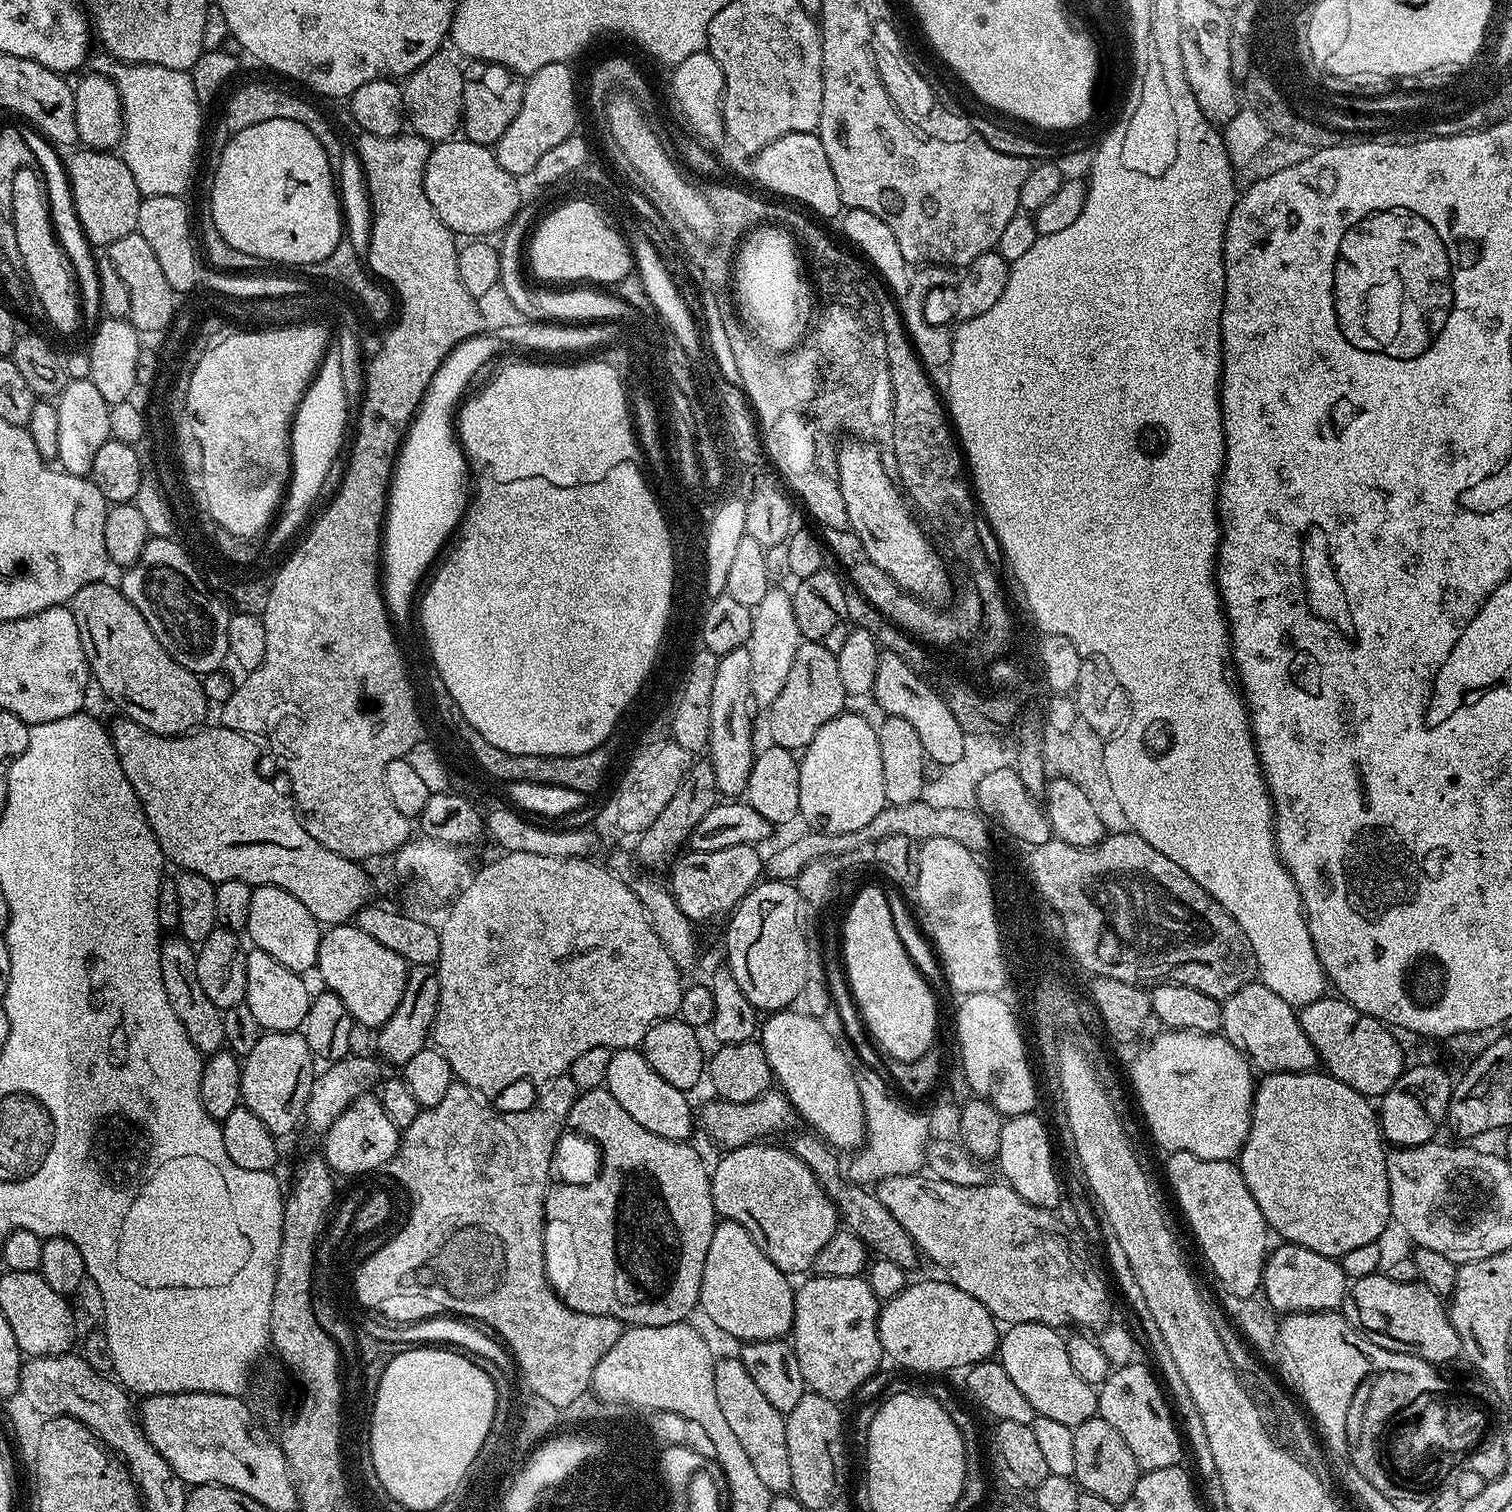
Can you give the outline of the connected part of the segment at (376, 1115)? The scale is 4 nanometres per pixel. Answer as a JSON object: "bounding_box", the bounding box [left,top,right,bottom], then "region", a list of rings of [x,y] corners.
{"bounding_box":[322,1095,401,1177],"region":[[[375,1095],[360,1096],[334,1121],[330,1130],[324,1133],[322,1155],[333,1173],[341,1177],[360,1176],[375,1168],[383,1169],[388,1159],[396,1153],[401,1135],[401,1129],[396,1128],[390,1118],[386,1118],[386,1110],[382,1110]]]}

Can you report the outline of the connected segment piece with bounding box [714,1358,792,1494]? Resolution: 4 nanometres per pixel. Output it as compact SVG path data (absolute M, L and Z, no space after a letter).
M720 1358L714 1370L714 1394L718 1394L718 1407L726 1418L726 1423L734 1429L734 1434L742 1441L743 1448L754 1465L758 1478L774 1494L788 1494L792 1491L790 1478L790 1453L786 1451L785 1413L774 1410L770 1402L758 1390L754 1378L746 1374L739 1358Z

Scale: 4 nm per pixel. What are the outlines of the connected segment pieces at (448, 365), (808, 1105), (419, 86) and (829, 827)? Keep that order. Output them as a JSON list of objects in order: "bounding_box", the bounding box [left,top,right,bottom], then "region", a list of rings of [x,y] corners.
[{"bounding_box":[382,334,502,621],"region":[[[496,334],[471,336],[458,346],[454,346],[450,354],[446,354],[434,378],[430,378],[430,386],[422,398],[420,407],[416,410],[416,418],[412,421],[404,443],[400,446],[388,497],[386,527],[382,533],[382,591],[384,602],[388,605],[393,621],[404,620],[411,612],[413,615],[414,601],[418,596],[416,583],[420,579],[421,581],[425,579],[426,573],[433,567],[432,559],[439,554],[440,547],[444,543],[445,545],[449,543],[450,537],[457,531],[470,503],[470,498],[464,492],[464,464],[460,464],[460,452],[456,452],[456,444],[452,444],[452,428],[448,428],[448,416],[452,414],[452,404],[456,404],[460,392],[470,386],[470,378],[473,374],[478,374],[478,370],[482,370],[485,364],[493,363],[494,358],[501,355],[502,340],[498,337],[500,336]]]},{"bounding_box":[758,1011,866,1150],"region":[[[796,1011],[771,1013],[758,1032],[758,1042],[764,1047],[775,1083],[796,1108],[797,1117],[803,1123],[805,1120],[821,1140],[836,1150],[859,1149],[865,1143],[866,1131],[858,1076],[852,1073],[843,1050],[828,1033],[825,1021],[809,1016],[807,1011]]]},{"bounding_box":[402,50,464,144],"region":[[[441,50],[428,58],[418,70],[405,79],[402,86],[405,119],[409,127],[412,126],[411,131],[434,144],[451,139],[459,131],[463,121],[464,71],[454,60],[455,55],[447,52],[449,51]]]},{"bounding_box":[800,710,886,834],"region":[[[851,710],[835,716],[803,749],[800,761],[800,816],[809,829],[834,834],[850,834],[862,830],[886,806],[882,786],[882,754],[878,750],[877,729],[864,716],[855,716]]]}]

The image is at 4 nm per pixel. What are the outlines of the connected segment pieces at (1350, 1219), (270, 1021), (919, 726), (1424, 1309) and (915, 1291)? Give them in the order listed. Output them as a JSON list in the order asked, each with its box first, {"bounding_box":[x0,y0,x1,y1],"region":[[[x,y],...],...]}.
[{"bounding_box":[1238,1070,1392,1258],"region":[[[1323,1070],[1310,1072],[1269,1072],[1259,1077],[1252,1094],[1252,1125],[1250,1134],[1244,1143],[1244,1149],[1238,1157],[1238,1167],[1250,1194],[1254,1194],[1254,1202],[1258,1202],[1258,1210],[1262,1210],[1264,1220],[1273,1233],[1280,1235],[1281,1241],[1297,1244],[1306,1250],[1314,1250],[1314,1254],[1322,1254],[1339,1258],[1350,1254],[1357,1246],[1375,1244],[1380,1235],[1387,1230],[1392,1220],[1390,1206],[1390,1182],[1386,1178],[1386,1144],[1382,1139],[1377,1109],[1373,1101],[1363,1096],[1358,1090],[1338,1082],[1338,1078],[1329,1076]]]},{"bounding_box":[246,947,313,1032],"region":[[[249,947],[246,952],[246,1003],[264,1032],[295,1032],[303,1029],[313,993],[301,973],[282,966],[262,950]]]},{"bounding_box":[871,651,964,766],"region":[[[881,651],[878,662],[878,674],[874,678],[871,695],[876,696],[876,704],[884,716],[902,718],[914,726],[924,747],[925,757],[937,766],[945,766],[963,759],[964,732],[958,726],[957,719],[950,714],[950,706],[932,689],[924,677],[914,674],[910,666],[897,652]]]},{"bounding_box":[1342,1274,1461,1366],"region":[[[1386,1274],[1358,1278],[1351,1281],[1342,1315],[1367,1340],[1386,1350],[1410,1354],[1437,1366],[1461,1355],[1458,1330],[1450,1322],[1445,1301],[1419,1282],[1394,1282]]]},{"bounding_box":[878,1279,998,1372],"region":[[[947,1279],[920,1280],[909,1283],[893,1300],[881,1307],[878,1318],[878,1334],[880,1345],[884,1347],[884,1355],[890,1361],[901,1364],[904,1368],[913,1368],[916,1372],[948,1372],[951,1368],[967,1370],[974,1364],[981,1364],[989,1359],[998,1348],[998,1321],[996,1317],[978,1302],[978,1298],[970,1298],[966,1290],[958,1290],[958,1286],[948,1283]]]}]

